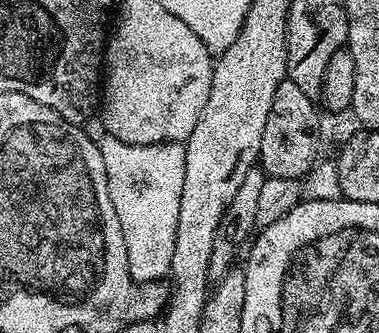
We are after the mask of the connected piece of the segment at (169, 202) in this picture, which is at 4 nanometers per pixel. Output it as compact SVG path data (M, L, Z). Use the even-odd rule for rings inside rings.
M107 135L99 143L101 150L101 162L105 162L105 178L109 186L109 198L113 202L113 210L117 210L117 222L121 222L121 234L125 238L125 250L129 262L129 274L136 282L143 280L159 280L171 271L171 259L173 258L173 242L177 234L177 210L181 210L181 186L185 186L185 150L183 144L172 142L170 144L130 144L121 142L121 138Z

